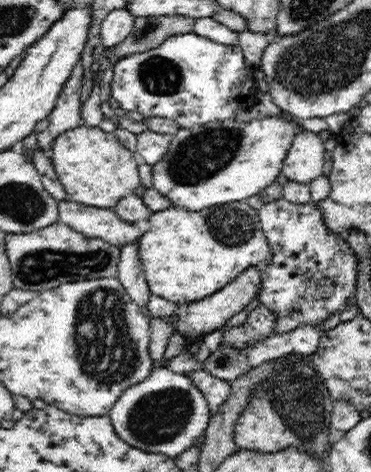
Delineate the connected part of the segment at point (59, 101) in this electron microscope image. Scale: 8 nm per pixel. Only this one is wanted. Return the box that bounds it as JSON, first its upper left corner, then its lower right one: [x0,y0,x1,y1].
[33,74,83,151]

